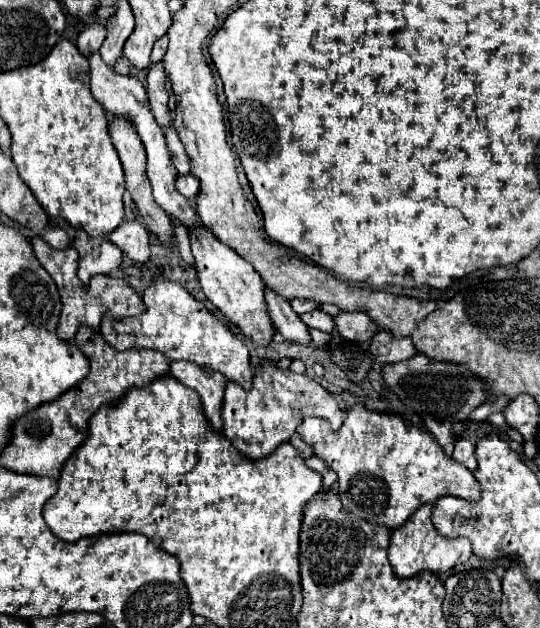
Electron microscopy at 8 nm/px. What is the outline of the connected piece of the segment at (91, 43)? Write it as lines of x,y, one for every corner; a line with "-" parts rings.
92,24
92,26
86,26
80,36
78,36
78,42
76,46
80,48
80,52
84,56
90,56
94,52
100,50
102,42
104,42
104,36
106,36
106,28
100,26
100,24

